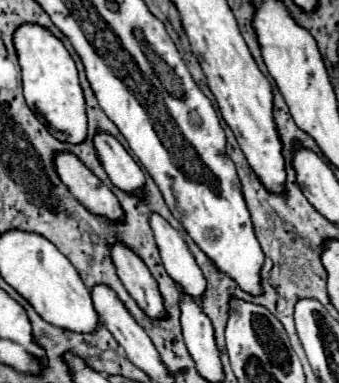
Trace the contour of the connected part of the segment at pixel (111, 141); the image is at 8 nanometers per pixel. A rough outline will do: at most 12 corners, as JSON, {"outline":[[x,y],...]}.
{"outline":[[106,133],[94,145],[114,187],[136,195],[142,169],[118,139]]}

